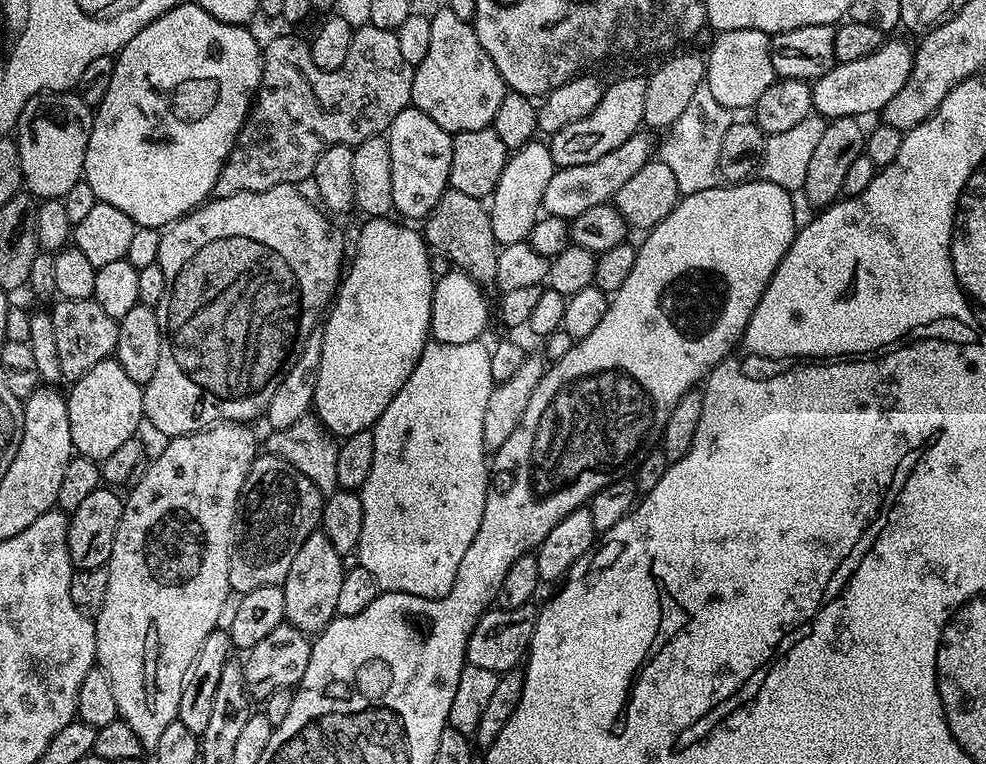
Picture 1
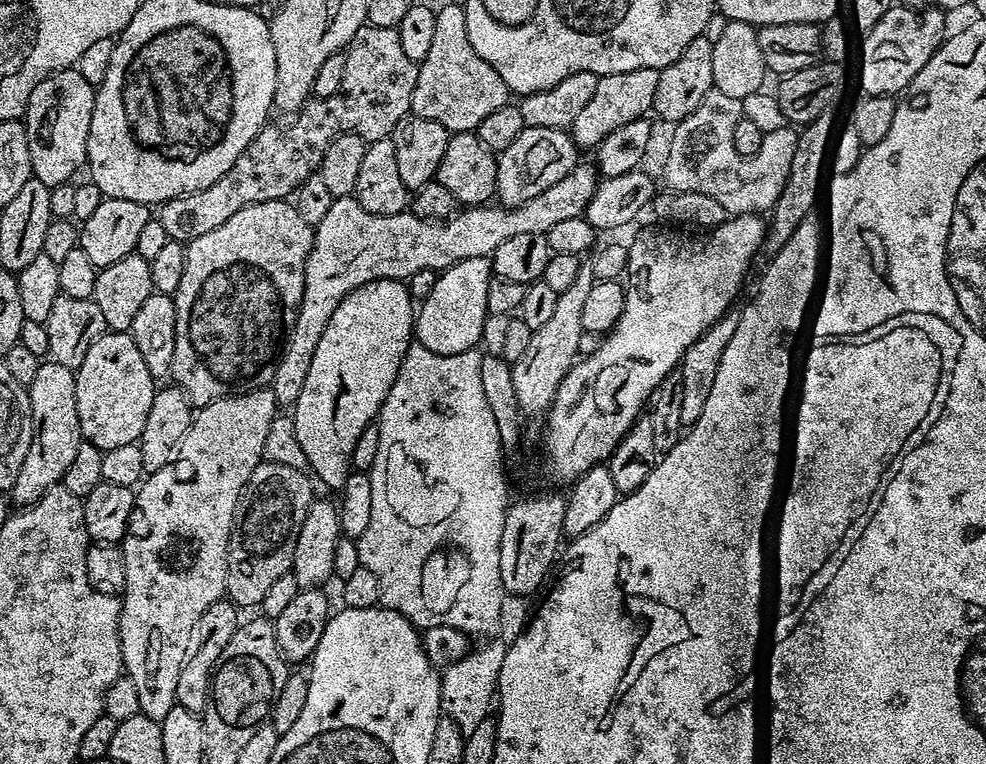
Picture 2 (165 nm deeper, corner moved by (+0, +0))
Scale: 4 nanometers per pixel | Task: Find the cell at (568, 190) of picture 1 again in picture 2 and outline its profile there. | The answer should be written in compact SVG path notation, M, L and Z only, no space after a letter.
M578 162L566 174L566 178L562 178L558 182L554 182L554 186L546 186L546 190L542 190L542 194L537 194L535 198L530 198L530 202L522 202L522 206L517 208L505 208L503 206L468 206L463 210L457 211L455 214L448 217L447 220L421 220L420 217L414 215L410 210L405 210L400 213L390 214L383 216L382 214L372 214L364 210L359 202L356 201L351 195L343 196L340 199L333 199L332 205L326 212L325 216L317 219L314 224L314 235L312 237L312 249L308 255L306 262L306 270L304 271L304 289L302 290L302 302L298 314L294 318L294 326L288 331L288 339L284 341L284 350L280 354L280 359L276 361L276 369L274 370L274 378L271 382L271 390L276 399L277 405L295 406L298 402L298 394L302 394L302 385L306 383L306 373L310 370L310 361L314 358L314 350L318 346L318 338L322 338L322 330L326 330L326 322L330 322L330 314L334 314L334 310L338 310L338 306L342 302L342 298L346 298L346 294L350 294L354 290L358 290L358 286L366 286L366 282L374 282L375 280L403 280L407 281L408 278L418 271L422 270L443 270L457 264L459 260L466 258L478 258L479 256L491 257L494 250L498 250L498 246L502 246L502 242L506 242L506 238L514 238L514 234L545 234L552 226L557 225L558 222L565 221L566 218L578 218L584 215L584 210L590 198L594 196L594 190L598 183L598 172L595 167L592 168L584 162Z

